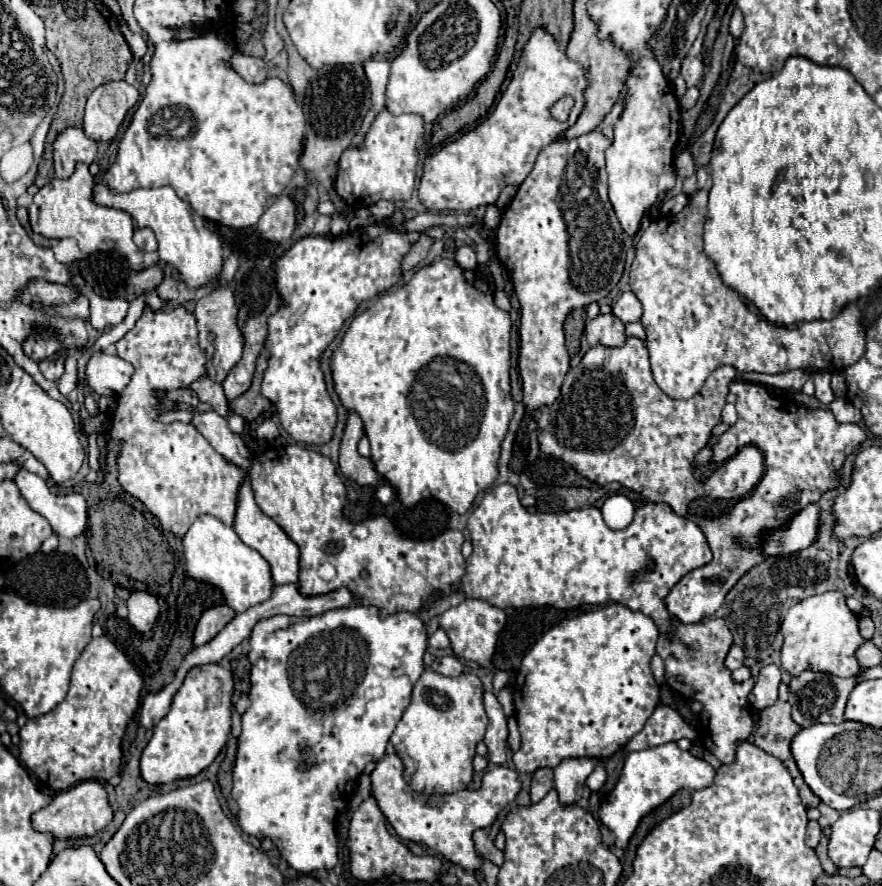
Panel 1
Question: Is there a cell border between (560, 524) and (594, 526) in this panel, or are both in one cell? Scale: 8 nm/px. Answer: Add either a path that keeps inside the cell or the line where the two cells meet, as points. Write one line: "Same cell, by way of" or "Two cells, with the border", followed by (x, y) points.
Same cell, by way of (580, 526)

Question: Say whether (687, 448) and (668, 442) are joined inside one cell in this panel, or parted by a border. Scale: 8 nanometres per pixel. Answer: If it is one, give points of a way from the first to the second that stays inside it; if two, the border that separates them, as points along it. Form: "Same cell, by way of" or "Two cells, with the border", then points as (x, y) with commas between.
Same cell, by way of (678, 443)

